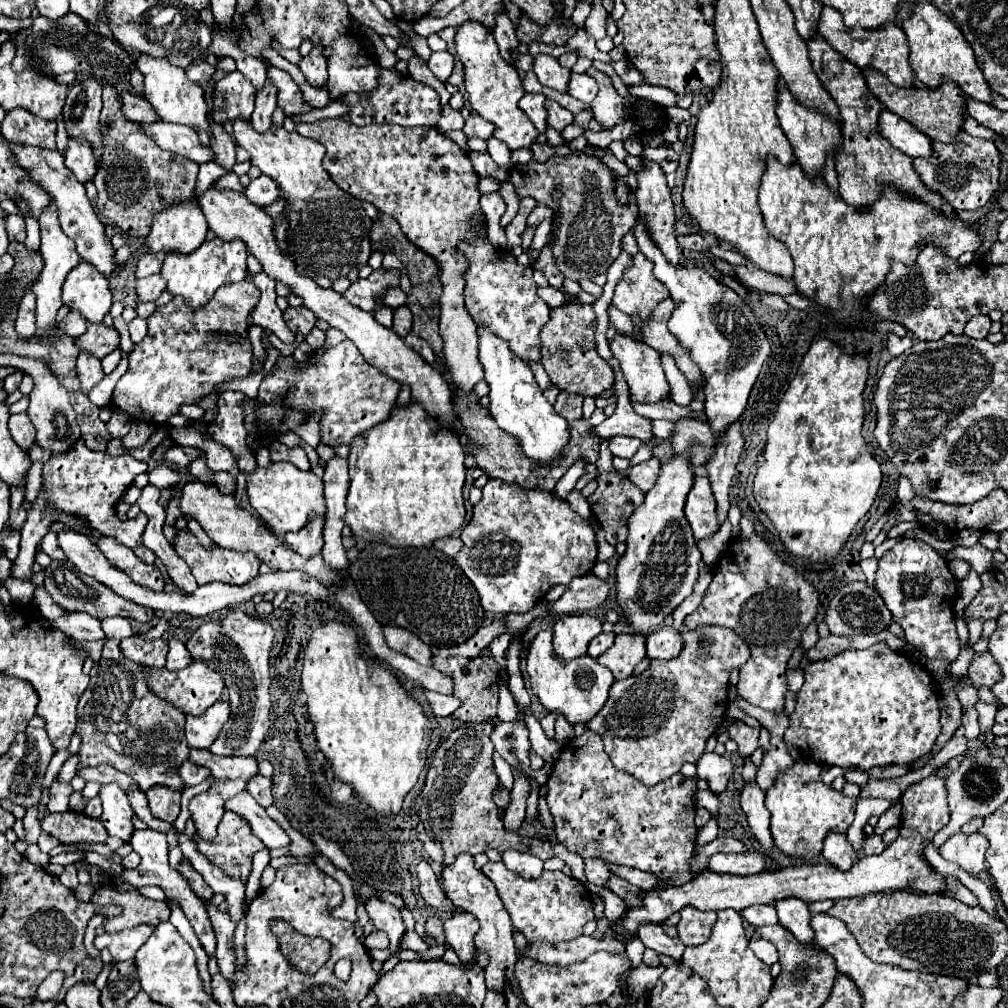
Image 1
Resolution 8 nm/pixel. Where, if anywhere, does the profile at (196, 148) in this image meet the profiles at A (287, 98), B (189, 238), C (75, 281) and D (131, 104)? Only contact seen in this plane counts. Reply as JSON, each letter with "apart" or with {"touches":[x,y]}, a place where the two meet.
{"A":"apart","B":"apart","C":"apart","D":{"touches":[150,123]}}

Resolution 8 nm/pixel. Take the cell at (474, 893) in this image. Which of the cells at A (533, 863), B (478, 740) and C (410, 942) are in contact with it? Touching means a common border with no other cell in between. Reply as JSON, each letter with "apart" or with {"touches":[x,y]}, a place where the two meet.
{"A":"apart","B":{"touches":[458,856]},"C":"apart"}

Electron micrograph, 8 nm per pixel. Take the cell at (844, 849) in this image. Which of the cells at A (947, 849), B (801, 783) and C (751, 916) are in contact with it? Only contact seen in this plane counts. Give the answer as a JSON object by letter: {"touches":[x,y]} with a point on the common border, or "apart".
{"A":"apart","B":{"touches":[825,837]},"C":"apart"}

